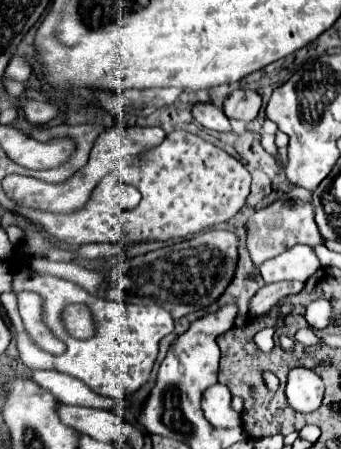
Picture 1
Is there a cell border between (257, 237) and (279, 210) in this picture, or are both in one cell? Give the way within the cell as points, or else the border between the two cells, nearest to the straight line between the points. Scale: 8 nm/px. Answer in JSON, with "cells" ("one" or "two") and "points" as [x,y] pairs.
{"cells":"one","points":[[270,225]]}

